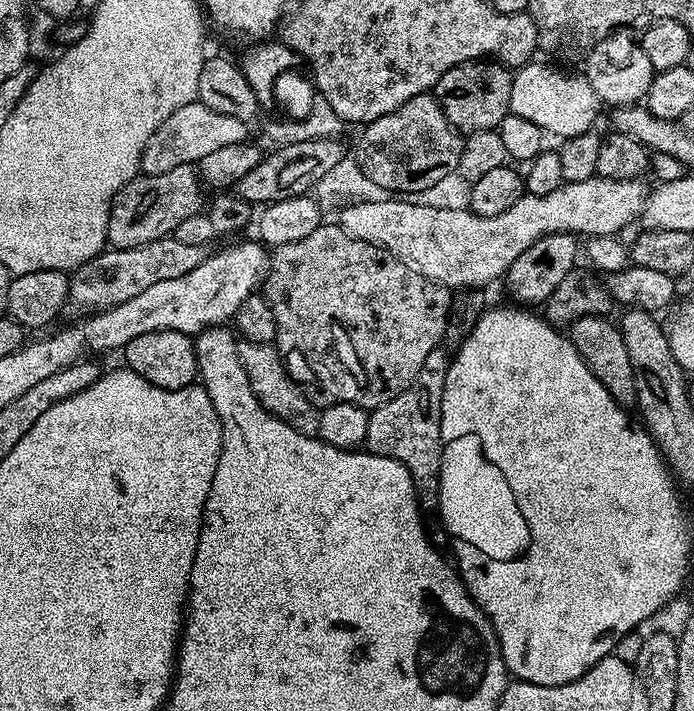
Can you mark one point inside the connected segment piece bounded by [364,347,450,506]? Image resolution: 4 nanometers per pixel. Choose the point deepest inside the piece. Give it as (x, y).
(406, 428)

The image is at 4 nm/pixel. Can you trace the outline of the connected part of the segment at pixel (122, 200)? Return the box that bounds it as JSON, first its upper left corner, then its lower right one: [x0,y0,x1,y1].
[107,164,206,249]

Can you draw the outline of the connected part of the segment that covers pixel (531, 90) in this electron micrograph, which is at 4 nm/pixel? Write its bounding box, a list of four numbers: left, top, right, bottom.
[510,62,602,138]

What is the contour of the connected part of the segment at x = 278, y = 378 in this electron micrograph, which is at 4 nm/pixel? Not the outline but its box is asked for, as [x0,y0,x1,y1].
[238,340,320,436]

